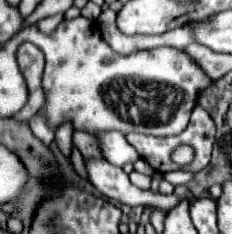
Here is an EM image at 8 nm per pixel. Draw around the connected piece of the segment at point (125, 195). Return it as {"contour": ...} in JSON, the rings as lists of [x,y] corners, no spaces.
{"contour":[[[86,159],[88,179],[90,183],[108,199],[114,199],[118,203],[136,207],[158,207],[164,211],[170,211],[178,205],[176,195],[160,195],[156,191],[144,191],[130,183],[128,175],[122,171],[122,167],[116,167],[104,159]]]}

